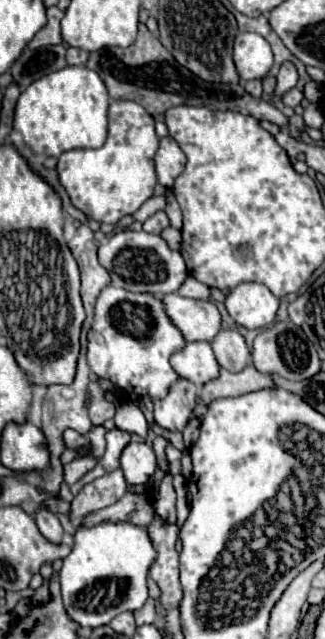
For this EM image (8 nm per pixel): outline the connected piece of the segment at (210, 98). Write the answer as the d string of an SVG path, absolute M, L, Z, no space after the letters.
M141 23L139 25L139 35L137 41L127 47L109 47L109 49L101 49L89 55L87 61L89 69L93 69L103 83L107 85L109 97L111 99L131 99L135 103L139 103L141 107L145 107L145 111L153 117L165 113L169 107L175 105L203 105L209 109L221 109L221 111L239 111L243 115L251 115L255 119L267 119L275 125L279 125L281 131L287 131L289 121L287 117L277 111L269 101L265 99L253 99L243 91L243 85L223 85L223 83L207 83L201 81L199 77L195 77L191 71L187 71L185 67L181 67L173 55L161 45L161 41L149 33L149 29Z

